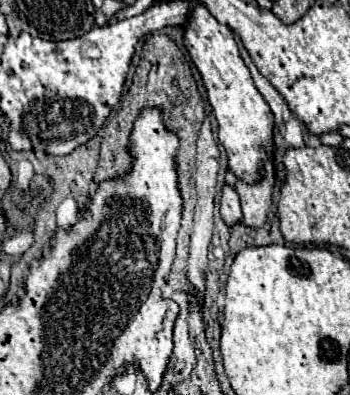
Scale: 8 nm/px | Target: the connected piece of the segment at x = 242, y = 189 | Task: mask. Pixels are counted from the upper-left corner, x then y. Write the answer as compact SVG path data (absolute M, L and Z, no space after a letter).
M265 169L263 177L255 183L245 183L241 179L237 179L235 189L241 197L241 209L243 209L243 223L249 227L261 227L267 221L267 213L271 207L271 181L265 177Z

